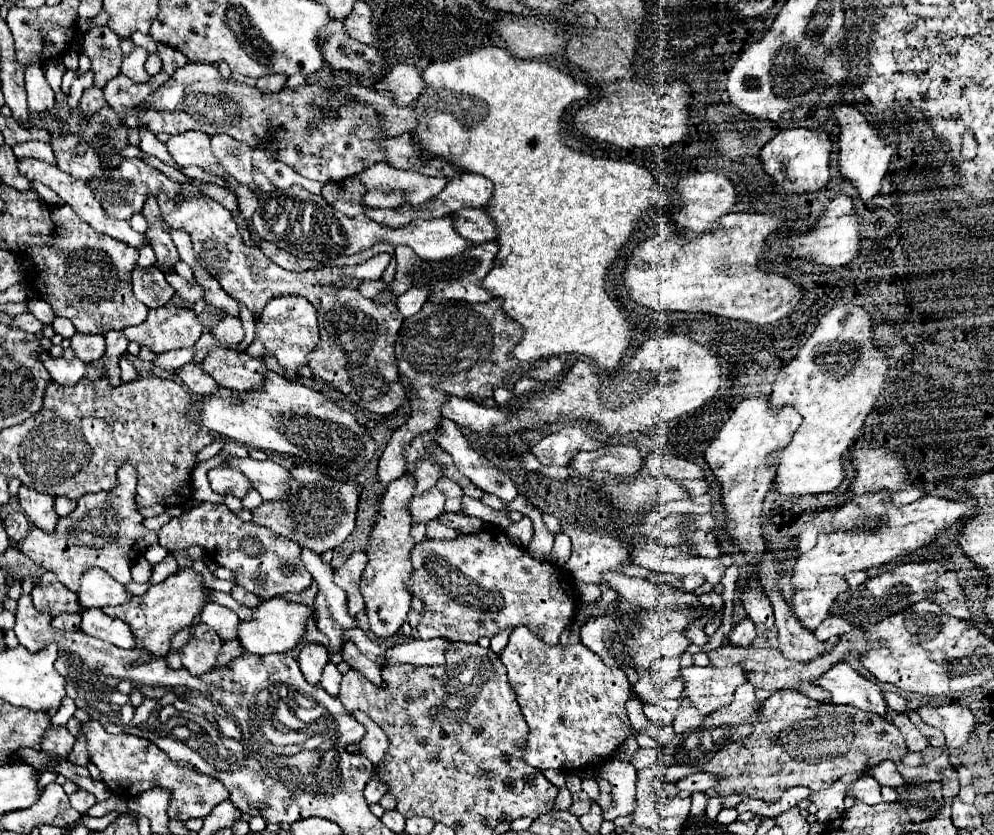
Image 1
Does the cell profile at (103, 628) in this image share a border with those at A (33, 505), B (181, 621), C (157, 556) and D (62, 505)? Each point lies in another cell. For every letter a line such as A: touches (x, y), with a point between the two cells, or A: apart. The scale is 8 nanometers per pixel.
A: apart
B: touches (126, 623)
C: apart
D: apart

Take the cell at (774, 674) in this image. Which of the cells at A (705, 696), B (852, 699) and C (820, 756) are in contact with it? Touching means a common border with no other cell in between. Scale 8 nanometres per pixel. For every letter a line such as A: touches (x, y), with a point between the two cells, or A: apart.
A: touches (732, 664)
B: touches (824, 674)
C: touches (798, 691)

